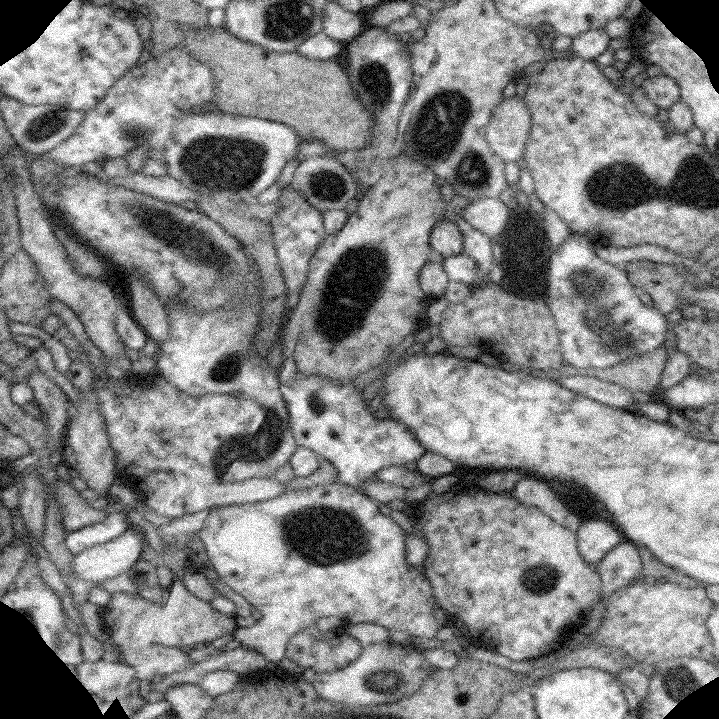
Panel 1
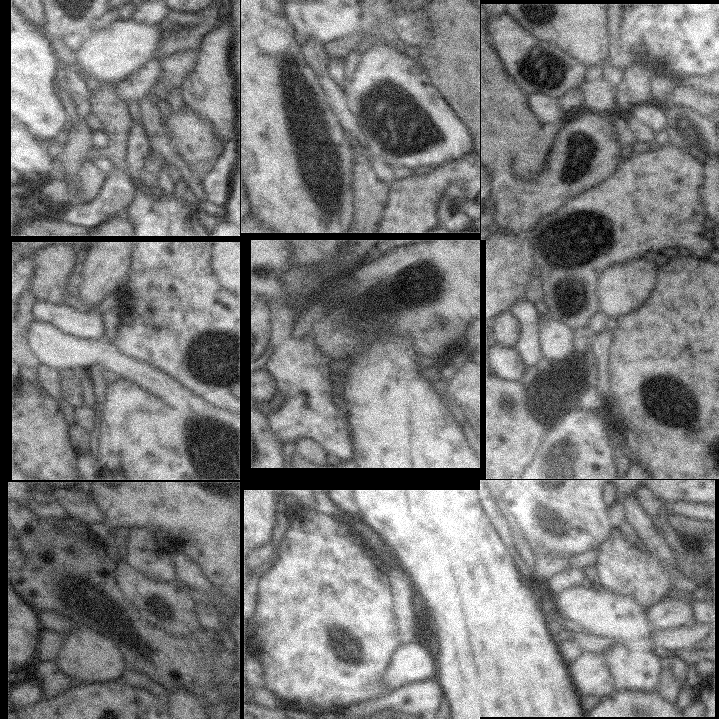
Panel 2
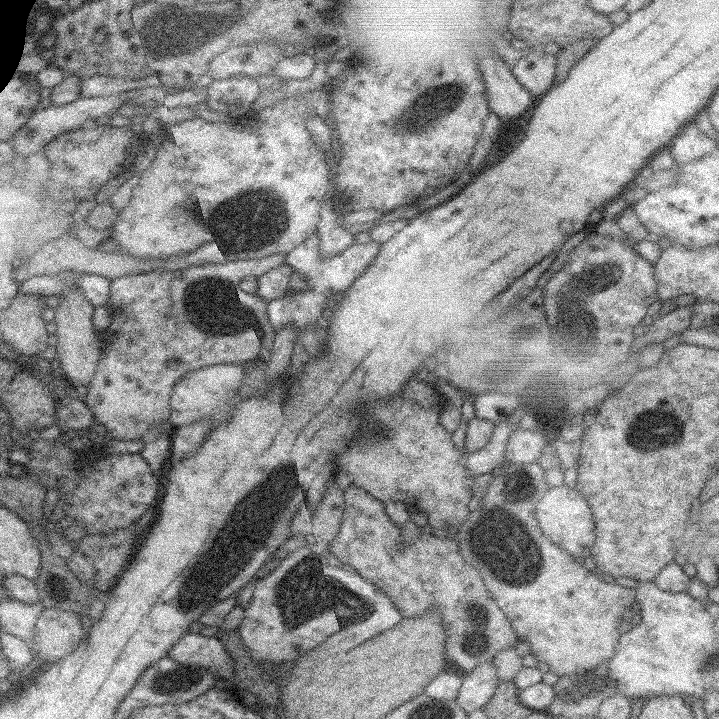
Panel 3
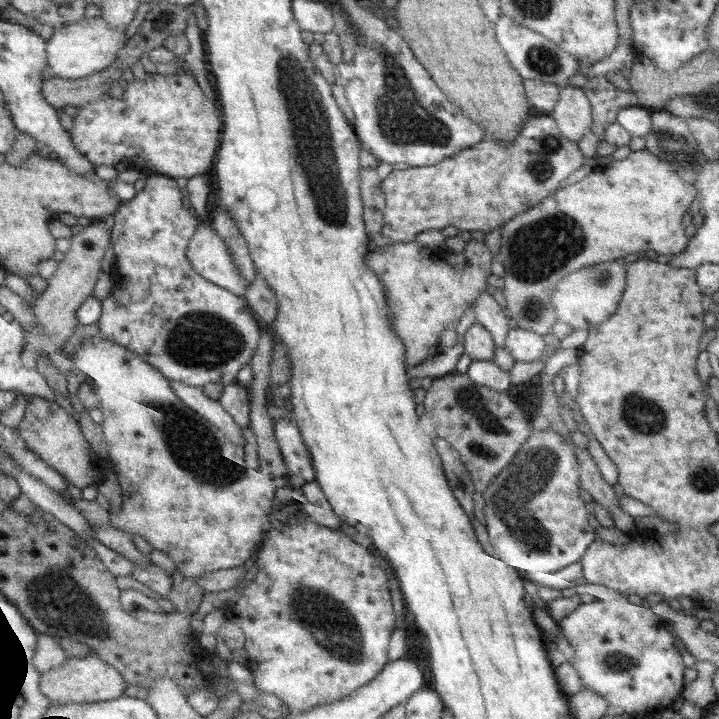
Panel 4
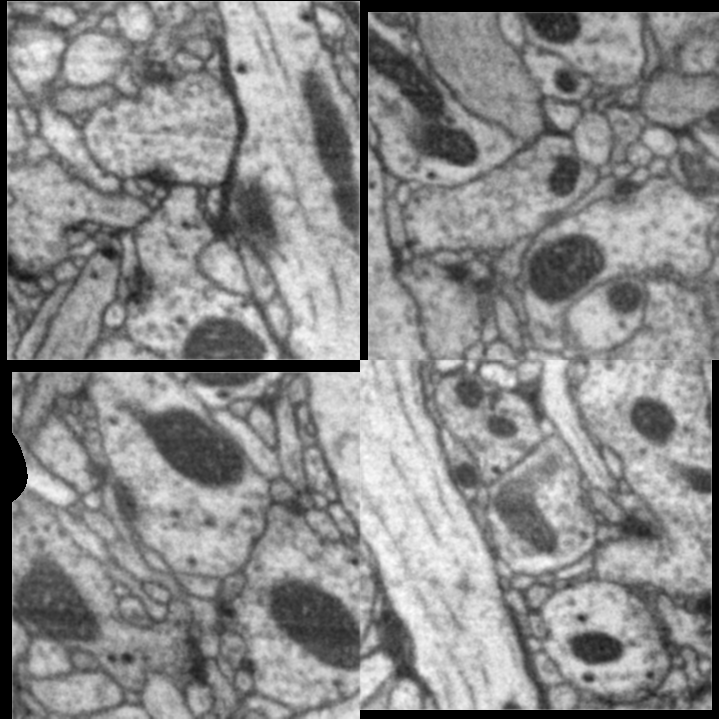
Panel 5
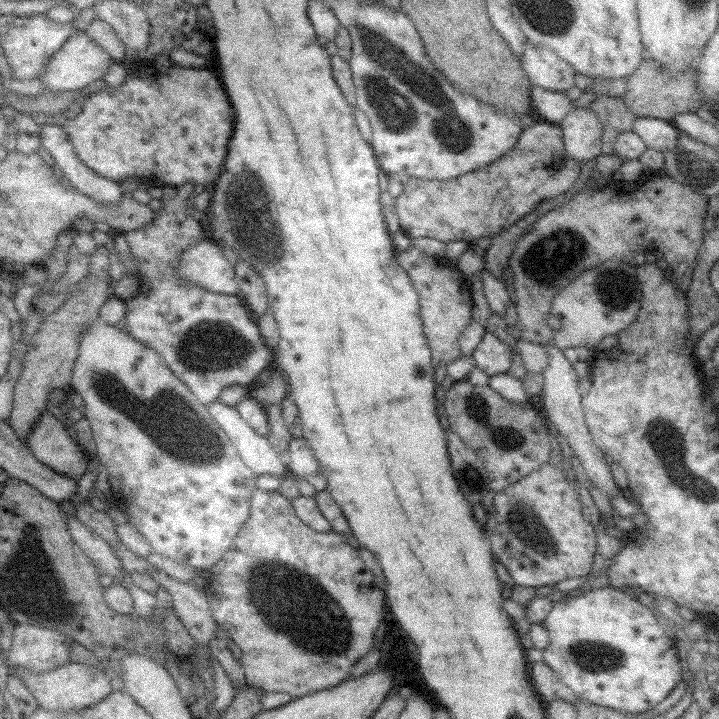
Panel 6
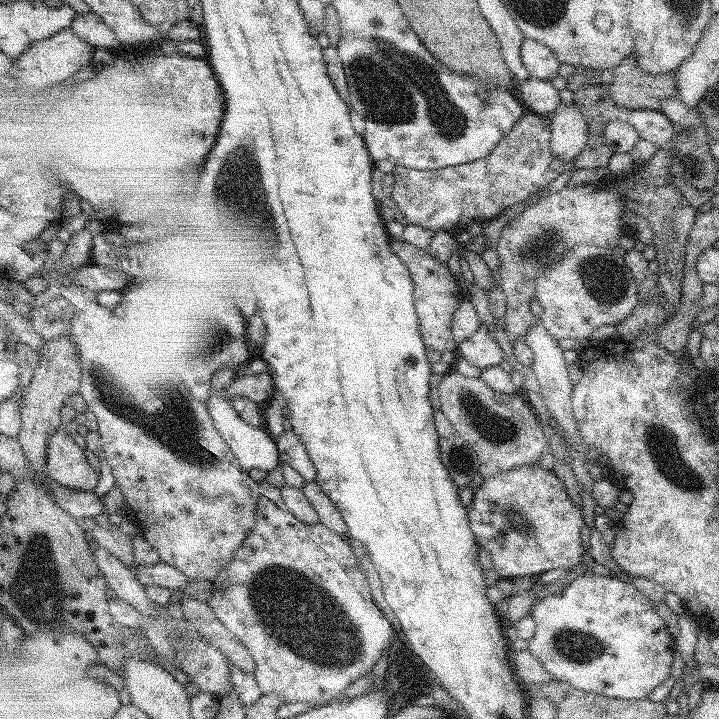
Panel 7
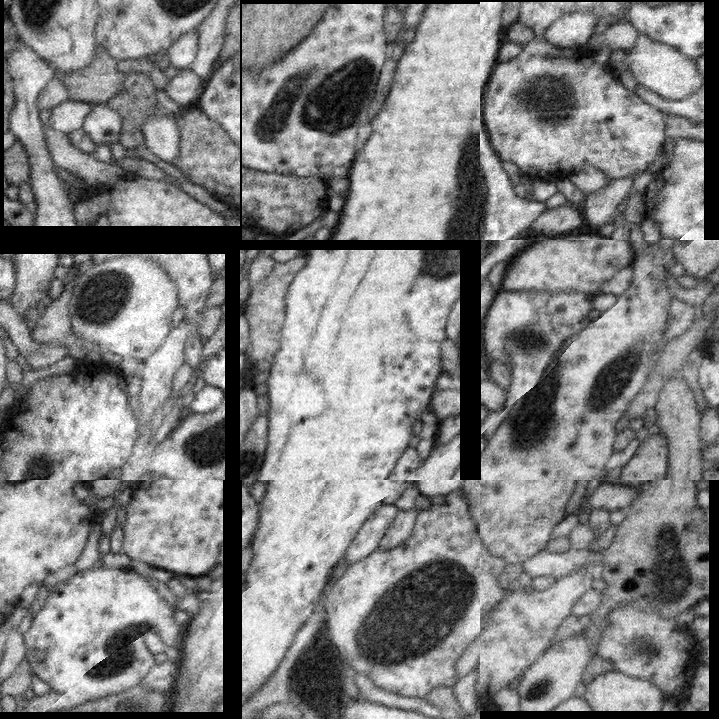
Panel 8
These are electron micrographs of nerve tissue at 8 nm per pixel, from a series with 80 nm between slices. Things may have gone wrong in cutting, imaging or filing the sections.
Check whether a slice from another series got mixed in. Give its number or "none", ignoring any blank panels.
none

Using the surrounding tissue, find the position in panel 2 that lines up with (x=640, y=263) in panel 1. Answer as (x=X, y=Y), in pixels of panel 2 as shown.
(x=636, y=471)

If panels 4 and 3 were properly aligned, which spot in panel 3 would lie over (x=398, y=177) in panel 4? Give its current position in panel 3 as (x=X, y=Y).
(x=343, y=553)

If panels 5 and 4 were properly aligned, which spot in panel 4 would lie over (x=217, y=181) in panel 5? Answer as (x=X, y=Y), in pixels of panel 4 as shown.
(x=197, y=174)

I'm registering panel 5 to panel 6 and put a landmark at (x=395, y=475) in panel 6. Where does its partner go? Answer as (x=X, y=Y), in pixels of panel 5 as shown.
(x=388, y=466)

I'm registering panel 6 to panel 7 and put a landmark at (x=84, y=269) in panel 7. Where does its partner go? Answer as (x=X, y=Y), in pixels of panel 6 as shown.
(x=94, y=280)

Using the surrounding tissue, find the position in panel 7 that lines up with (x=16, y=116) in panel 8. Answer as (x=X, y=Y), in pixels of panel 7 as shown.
(x=707, y=128)

